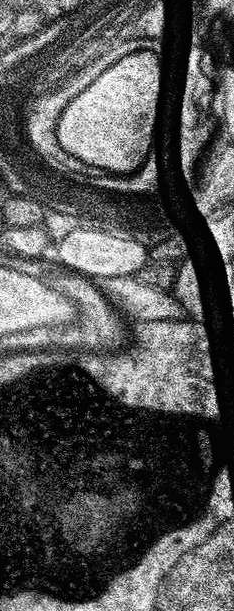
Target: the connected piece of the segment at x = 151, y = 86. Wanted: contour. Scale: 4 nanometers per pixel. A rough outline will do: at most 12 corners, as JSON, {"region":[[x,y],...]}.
{"region":[[122,54],[59,117],[58,143],[101,173],[134,170],[161,59]]}

